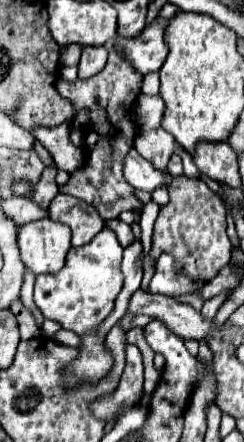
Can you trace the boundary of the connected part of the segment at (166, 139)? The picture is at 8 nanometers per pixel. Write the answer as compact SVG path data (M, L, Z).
M165 130L139 132L135 138L135 150L160 170L166 170L175 146L175 138Z

